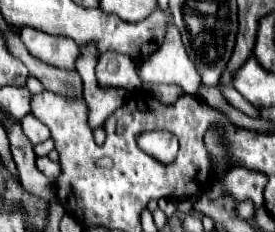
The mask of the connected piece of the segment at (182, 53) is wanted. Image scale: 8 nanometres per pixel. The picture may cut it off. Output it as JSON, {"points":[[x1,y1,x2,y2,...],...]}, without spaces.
{"points":[[168,25,164,45,140,61,138,77,144,83,176,83,188,95,196,95,202,81,194,63,188,59,180,33,174,25]]}

